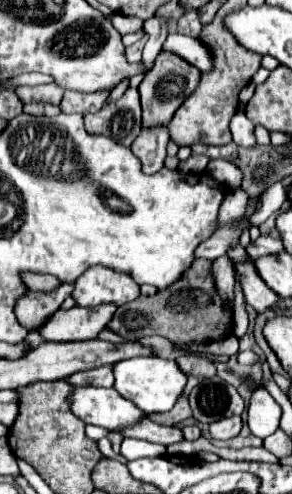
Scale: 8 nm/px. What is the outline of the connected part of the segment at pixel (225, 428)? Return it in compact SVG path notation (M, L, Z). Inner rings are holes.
M230 416L230 418L222 418L214 424L210 424L210 434L216 440L230 440L234 436L238 436L242 430L242 420L240 416Z

